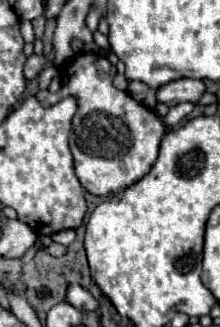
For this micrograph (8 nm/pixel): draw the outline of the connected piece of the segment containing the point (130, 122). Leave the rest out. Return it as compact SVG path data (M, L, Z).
M98 53L76 55L62 73L60 91L38 91L36 95L44 107L52 107L52 99L62 97L78 99L78 111L72 117L70 129L70 151L76 177L88 193L104 197L112 191L122 191L150 171L166 127L148 107L112 85L110 61L106 57Z

